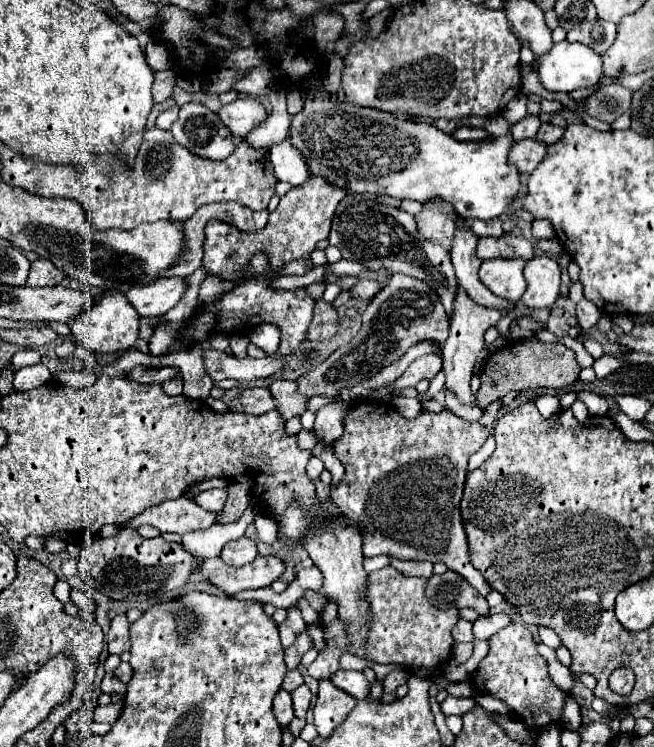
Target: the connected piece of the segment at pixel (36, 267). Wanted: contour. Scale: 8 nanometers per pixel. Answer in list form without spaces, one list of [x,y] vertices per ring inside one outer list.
[[[38,259],[32,263],[30,275],[28,275],[28,287],[52,287],[58,285],[64,279],[64,273],[54,267],[52,261],[48,259]]]

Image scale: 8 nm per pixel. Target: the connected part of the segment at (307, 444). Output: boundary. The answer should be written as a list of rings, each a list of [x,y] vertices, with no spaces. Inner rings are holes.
[[[302,429],[302,431],[298,433],[298,443],[300,443],[300,447],[302,447],[302,449],[312,451],[312,449],[314,449],[314,445],[318,443],[318,439],[316,439],[314,431],[306,431],[306,429]]]

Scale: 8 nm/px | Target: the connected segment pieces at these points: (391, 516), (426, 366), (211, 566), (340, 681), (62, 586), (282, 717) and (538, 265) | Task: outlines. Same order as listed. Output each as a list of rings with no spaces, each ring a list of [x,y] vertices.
[[[366,401],[352,407],[344,435],[334,441],[336,457],[342,461],[346,475],[330,492],[330,499],[362,529],[366,557],[390,555],[402,561],[440,561],[460,573],[480,595],[486,597],[492,591],[468,559],[460,499],[468,457],[484,445],[500,409],[498,401],[488,407],[480,421],[470,423],[452,411],[422,411],[414,419],[404,419],[386,401]]]
[[[434,353],[418,357],[412,365],[408,365],[406,373],[400,377],[400,383],[394,383],[394,385],[390,385],[385,389],[392,392],[394,389],[400,389],[400,387],[416,387],[422,379],[432,381],[436,377],[436,373],[441,370],[441,366],[441,358],[434,355]]]
[[[258,555],[252,563],[242,567],[228,567],[222,563],[220,557],[212,557],[204,561],[204,573],[226,595],[232,595],[244,589],[268,587],[284,573],[284,569],[286,569],[284,561],[274,555],[268,555],[268,557]]]
[[[340,669],[340,671],[336,671],[336,675],[330,677],[330,681],[356,699],[366,699],[368,693],[370,693],[370,683],[368,683],[364,671],[344,671],[344,669]]]
[[[58,579],[56,585],[54,585],[54,595],[56,595],[56,599],[58,599],[60,603],[66,605],[66,603],[70,601],[70,585],[68,585],[66,581]]]
[[[278,691],[273,700],[273,712],[278,719],[278,723],[282,727],[286,727],[292,719],[294,719],[294,711],[292,711],[292,701],[290,701],[290,693],[286,691]]]
[[[534,257],[526,263],[526,281],[528,289],[522,297],[522,303],[532,309],[544,309],[554,307],[558,295],[560,295],[560,267],[558,263],[548,257]]]

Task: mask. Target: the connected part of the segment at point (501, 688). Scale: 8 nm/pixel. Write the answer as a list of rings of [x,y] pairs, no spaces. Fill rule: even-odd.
[[[510,623],[490,637],[489,645],[488,654],[472,675],[472,685],[506,701],[516,717],[528,727],[546,727],[548,723],[556,723],[570,693],[564,693],[552,683],[546,659],[536,651],[536,643],[528,627],[522,623]]]

